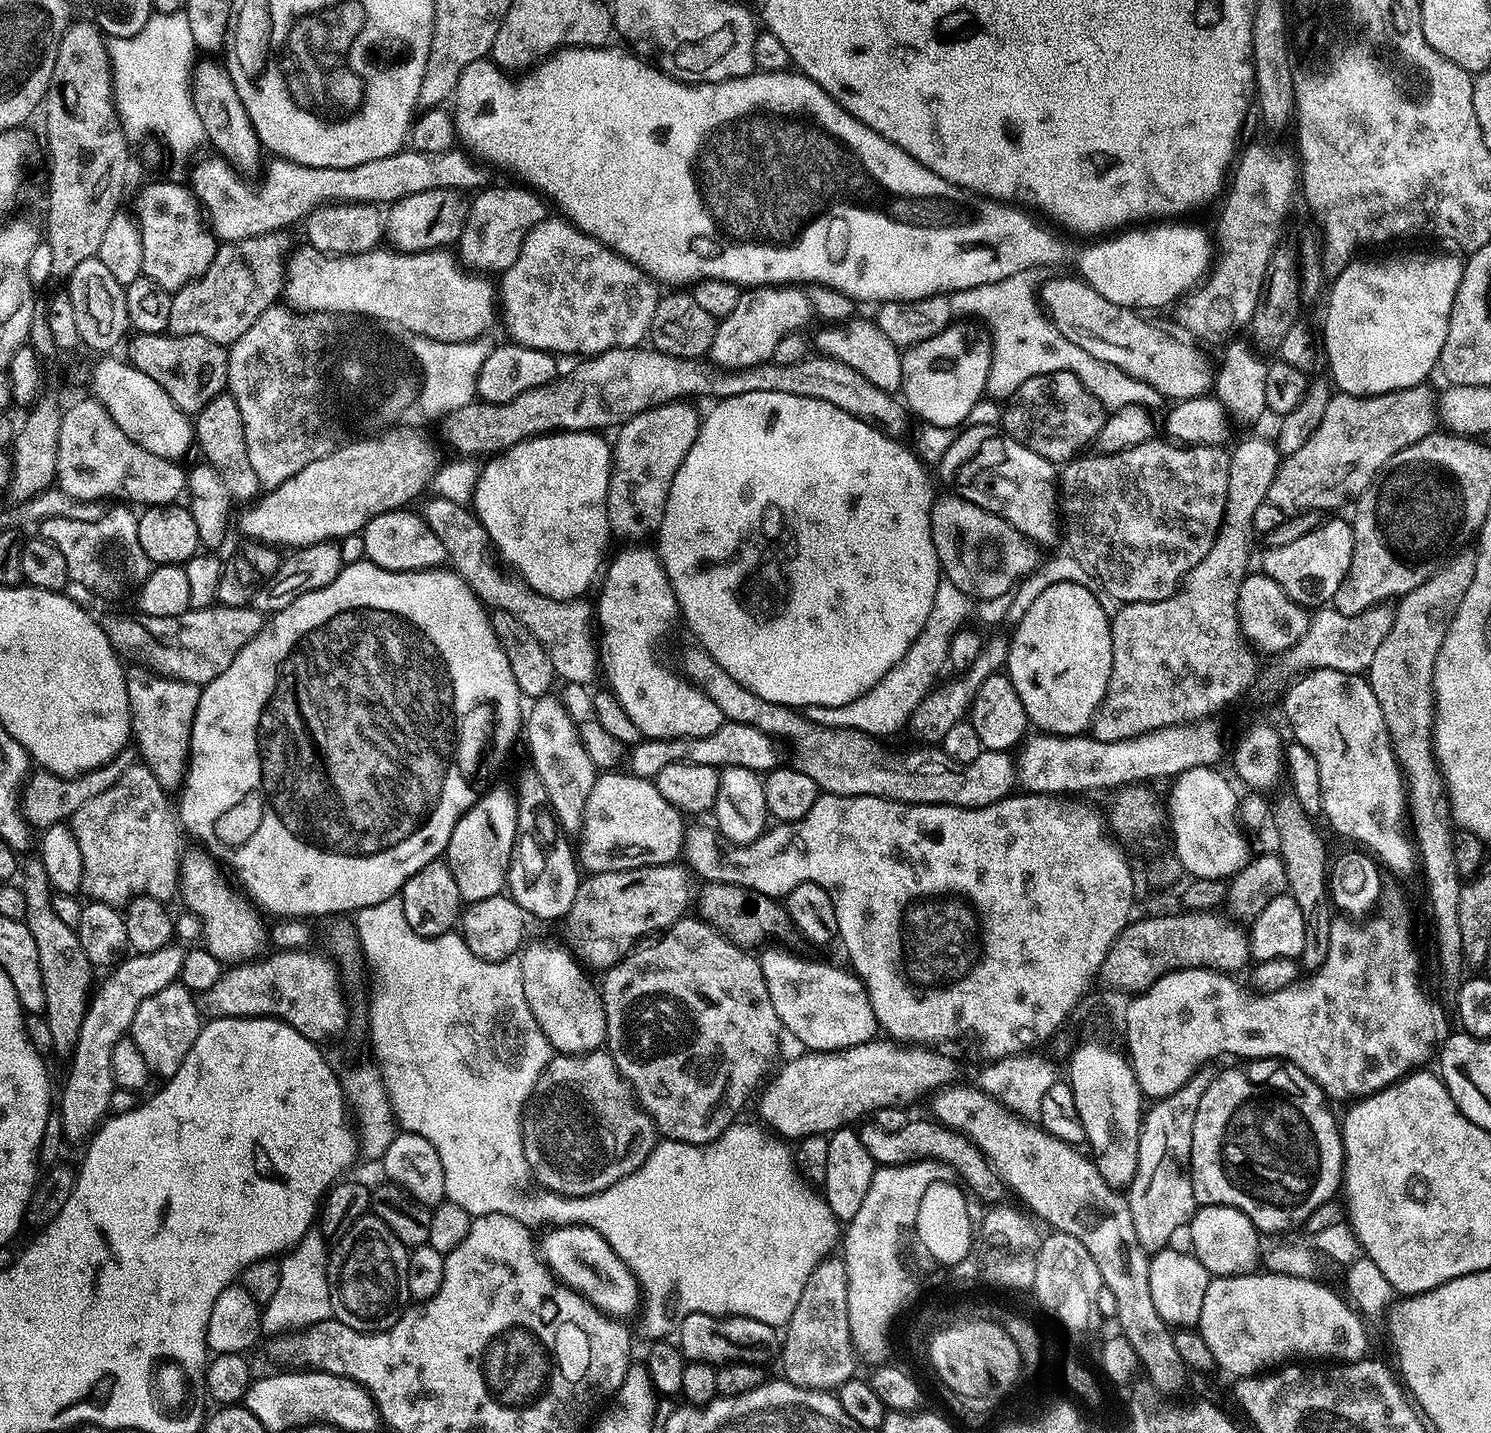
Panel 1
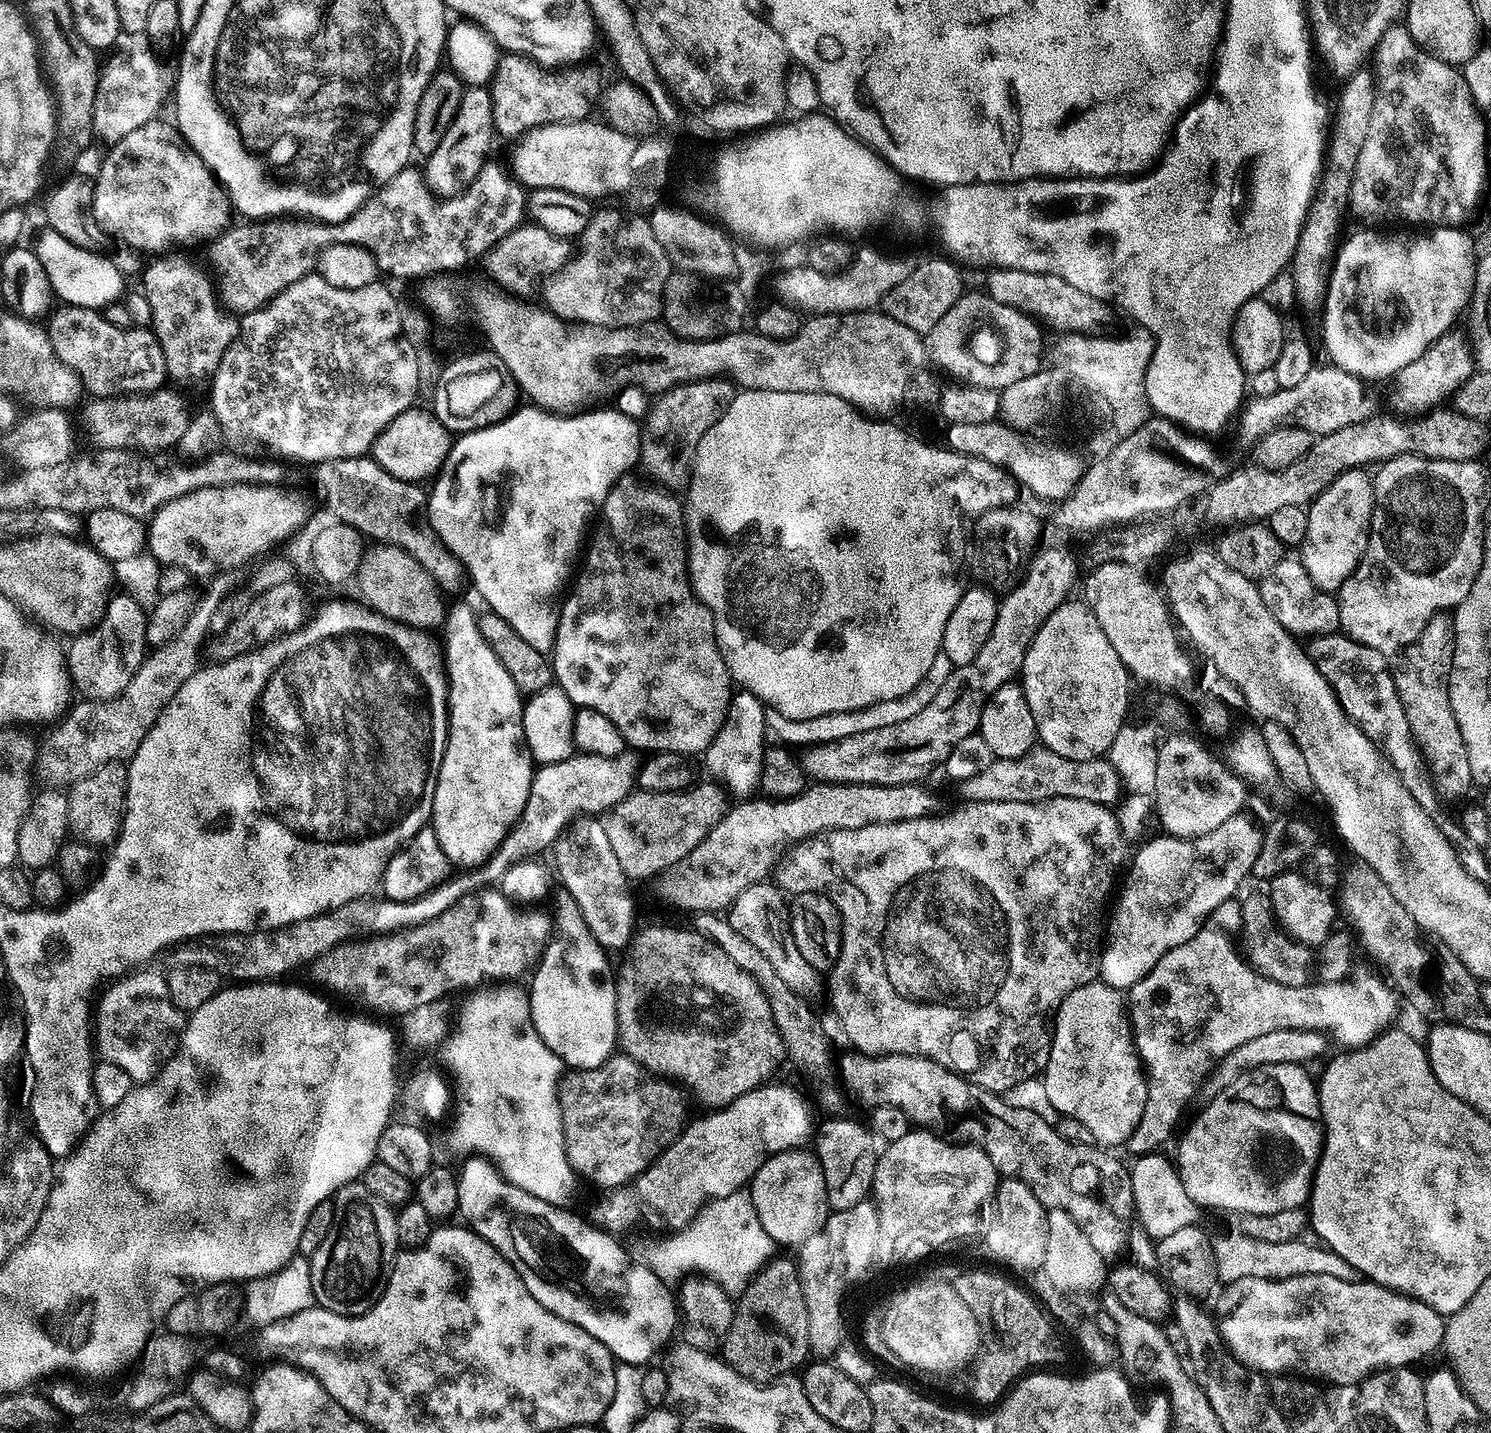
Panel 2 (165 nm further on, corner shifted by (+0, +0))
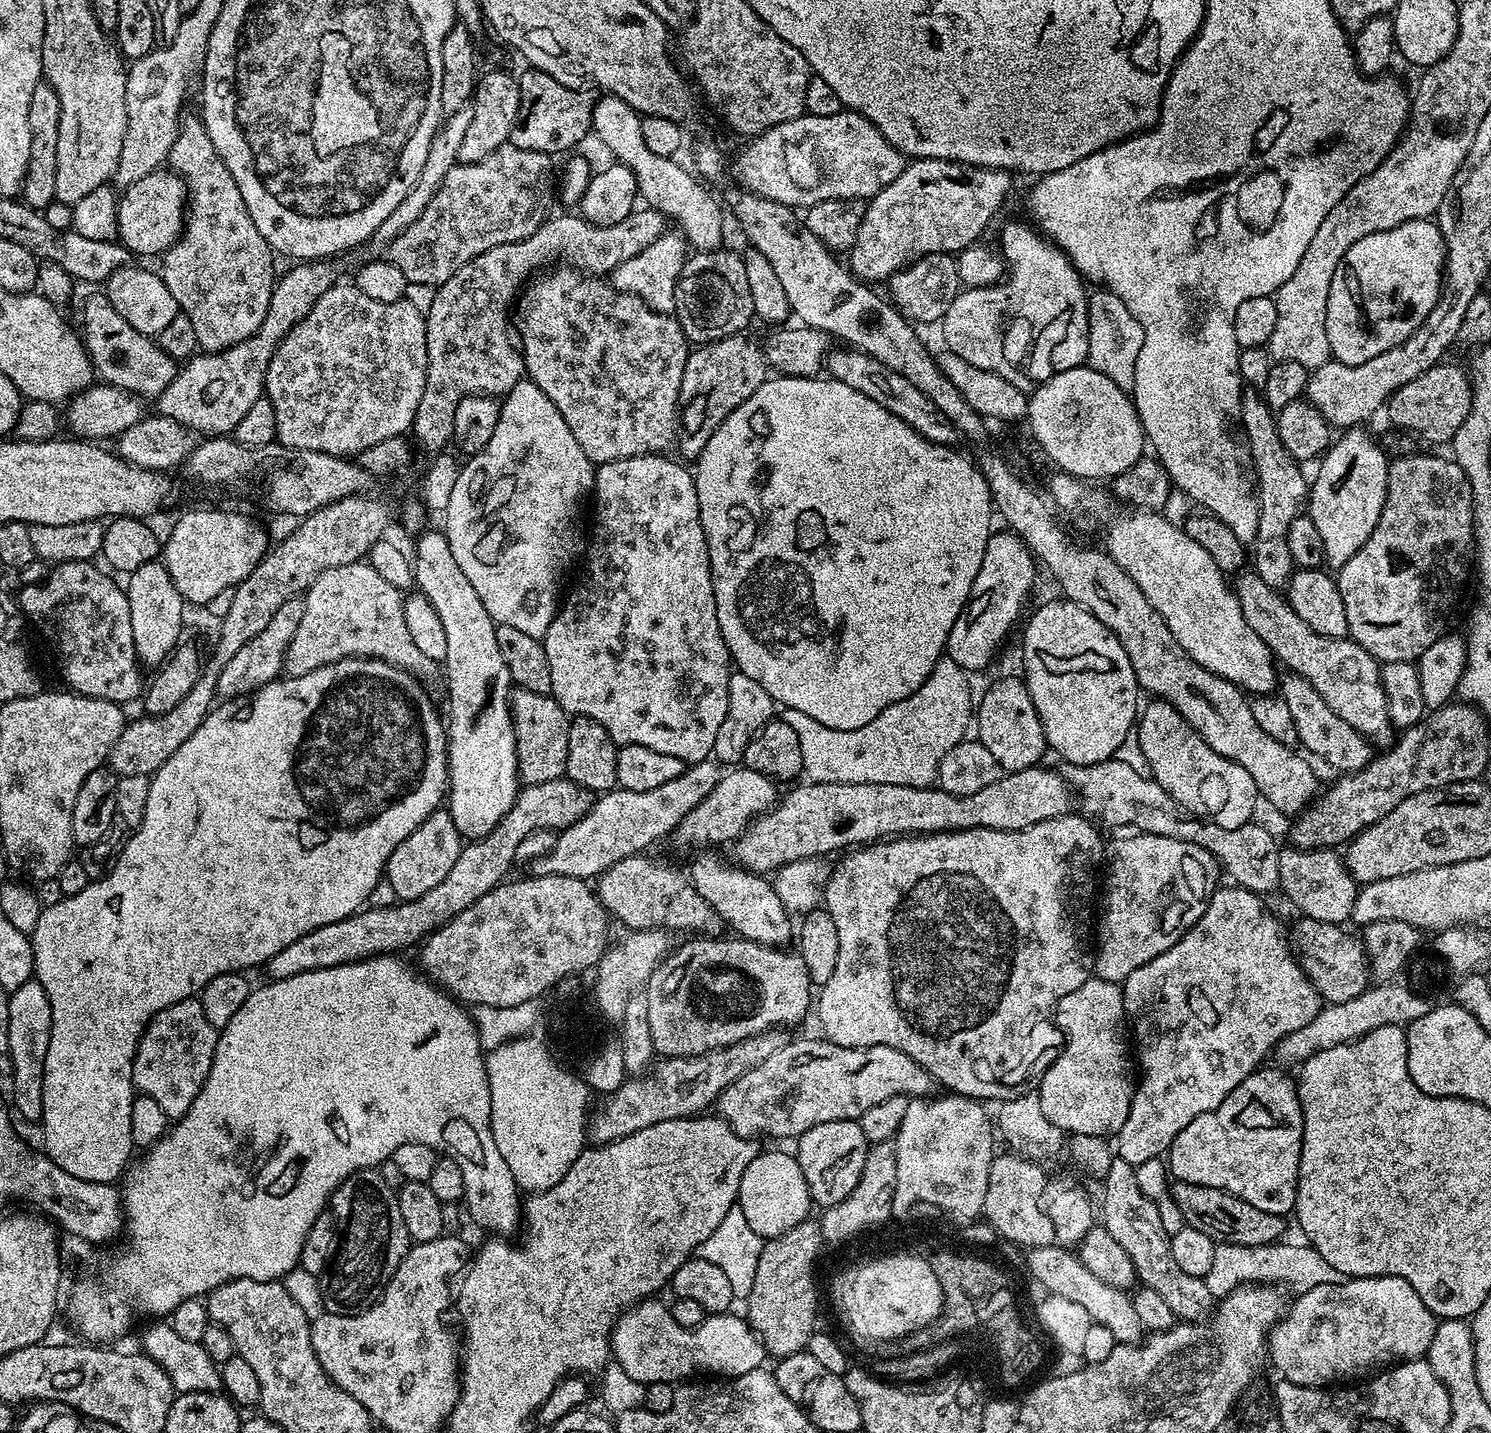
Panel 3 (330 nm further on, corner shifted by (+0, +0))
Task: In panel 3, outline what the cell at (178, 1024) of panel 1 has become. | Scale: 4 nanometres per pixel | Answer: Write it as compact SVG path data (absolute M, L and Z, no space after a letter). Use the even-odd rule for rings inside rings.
M189 998L166 1006L144 1027L132 1063L135 1091L154 1098L169 1118L179 1118L190 1110L198 1090L204 1084L216 1053L218 1030L206 1022L199 999Z

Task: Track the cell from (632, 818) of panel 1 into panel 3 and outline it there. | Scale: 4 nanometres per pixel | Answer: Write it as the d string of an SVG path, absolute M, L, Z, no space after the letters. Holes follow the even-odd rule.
M743 766L733 767L725 771L714 786L714 790L710 790L710 794L706 794L706 798L702 798L702 802L698 802L698 806L694 806L694 810L690 810L686 818L682 818L682 822L674 829L674 837L676 836L677 842L684 848L692 848L695 844L704 844L700 846L708 846L708 843L720 844L723 840L735 841L736 837L748 827L753 817L777 803L776 788L778 788L777 781L771 780L769 776L763 776Z

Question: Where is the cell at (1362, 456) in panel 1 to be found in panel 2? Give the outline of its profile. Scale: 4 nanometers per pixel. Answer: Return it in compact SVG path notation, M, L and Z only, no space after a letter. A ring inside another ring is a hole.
M1449 330L1442 334L1419 358L1414 358L1410 366L1402 366L1391 377L1392 404L1396 407L1395 415L1400 418L1420 418L1439 409L1443 400L1451 401L1456 391L1467 382L1474 371L1474 357L1470 342L1463 331Z

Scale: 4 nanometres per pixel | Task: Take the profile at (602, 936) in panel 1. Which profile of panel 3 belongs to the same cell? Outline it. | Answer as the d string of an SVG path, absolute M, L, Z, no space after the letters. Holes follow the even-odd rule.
M1045 766L1027 768L1001 774L978 794L955 796L943 788L911 788L901 784L813 784L804 782L801 788L783 793L782 799L771 808L759 813L748 827L736 837L731 845L732 856L739 867L757 874L772 874L777 868L790 862L821 858L827 852L839 853L853 846L867 846L885 838L896 838L901 834L931 834L951 832L966 828L994 828L1003 832L1020 832L1050 818L1063 816L1069 811L1070 789L1059 771L1052 772Z

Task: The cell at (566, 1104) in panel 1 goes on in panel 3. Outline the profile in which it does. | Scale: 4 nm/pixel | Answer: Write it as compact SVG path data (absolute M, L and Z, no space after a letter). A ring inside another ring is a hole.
M773 1026L767 1032L760 1032L750 1038L742 1038L730 1046L712 1048L708 1052L699 1054L661 1059L659 1061L661 1064L657 1066L656 1073L653 1076L645 1075L643 1078L625 1079L624 1084L618 1086L618 1090L609 1092L603 1097L604 1105L593 1116L591 1113L590 1119L586 1124L591 1139L593 1136L596 1139L593 1141L611 1142L619 1140L622 1136L628 1136L631 1132L642 1130L646 1126L654 1126L658 1122L683 1120L703 1113L707 1109L704 1107L707 1104L715 1105L720 1099L721 1092L730 1087L735 1080L742 1078L742 1074L754 1070L754 1066L762 1066L762 1062L766 1062L766 1058L770 1058L770 1054L778 1054L778 1050L785 1048L790 1043L790 1036L787 1036L784 1032L787 1031L783 1027Z

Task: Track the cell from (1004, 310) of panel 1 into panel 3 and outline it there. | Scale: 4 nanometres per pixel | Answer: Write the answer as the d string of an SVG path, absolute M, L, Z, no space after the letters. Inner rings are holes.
M1096 290L1088 298L1088 359L1086 364L1104 374L1110 381L1131 393L1134 386L1134 366L1138 362L1138 350L1142 350L1142 326L1130 310L1126 310L1126 302L1107 290Z

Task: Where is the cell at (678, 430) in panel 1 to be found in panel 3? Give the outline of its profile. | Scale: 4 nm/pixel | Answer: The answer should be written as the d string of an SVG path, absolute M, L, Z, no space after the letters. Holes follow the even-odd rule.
M744 334L727 336L709 344L693 347L688 353L686 370L682 374L680 407L678 409L678 449L680 448L681 454L685 456L685 458L683 457L685 461L695 462L700 459L702 450L706 446L706 442L710 442L714 430L718 430L718 426L722 426L726 417L735 408L742 406L742 402L746 402L746 398L750 398L750 394L754 394L754 390L758 390L758 386L762 386L769 375L770 369L763 351L758 344L747 340L746 337L747 335Z

